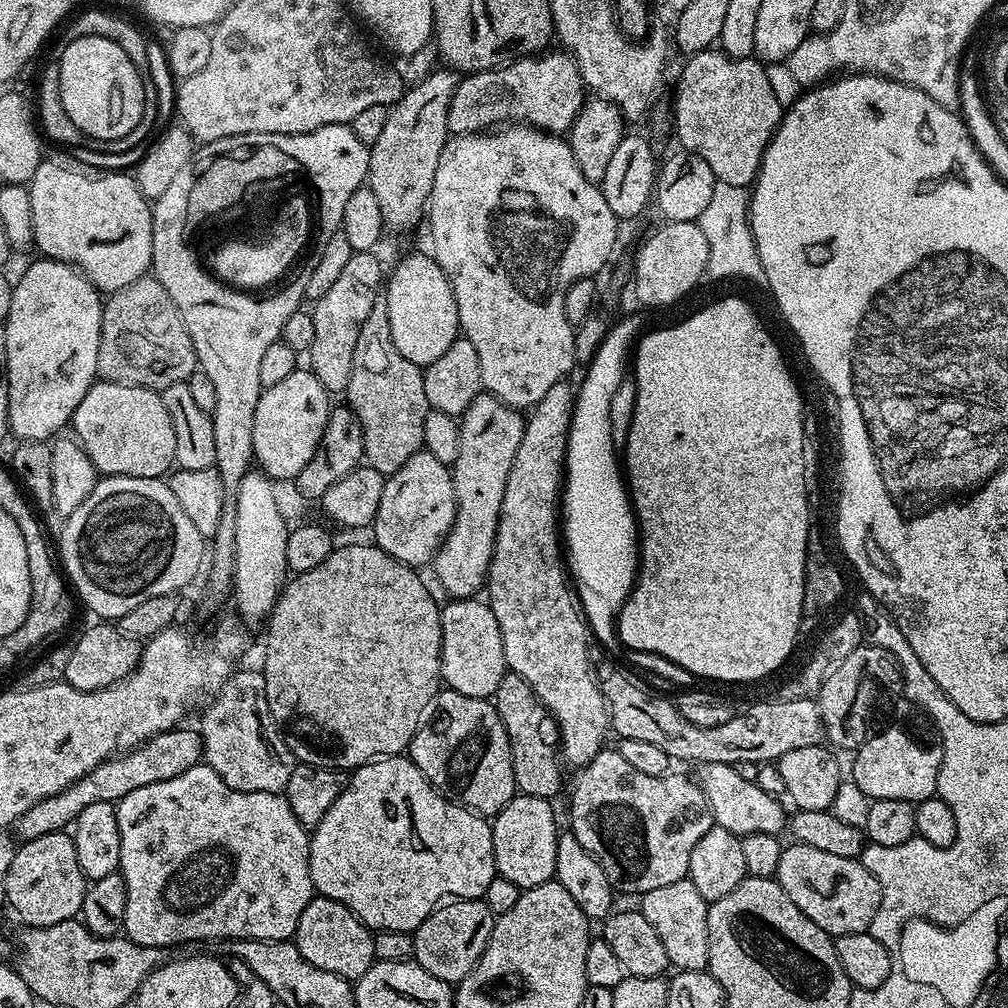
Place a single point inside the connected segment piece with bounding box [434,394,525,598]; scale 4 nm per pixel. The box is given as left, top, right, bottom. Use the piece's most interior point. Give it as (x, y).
(490, 431)

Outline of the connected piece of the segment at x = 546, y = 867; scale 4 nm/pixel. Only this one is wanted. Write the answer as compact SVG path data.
M517 794L491 821L496 874L522 890L542 886L542 882L556 875L558 829L552 803L551 799L542 796Z

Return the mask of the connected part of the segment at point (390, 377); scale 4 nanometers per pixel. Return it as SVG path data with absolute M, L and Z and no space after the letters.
M383 298L374 302L374 310L362 322L362 330L358 330L358 342L354 346L354 363L350 365L350 382L346 389L346 406L356 416L362 432L364 443L364 460L367 467L378 470L387 478L398 471L414 453L424 447L422 425L426 422L426 414L430 410L426 402L426 386L421 365L410 362L398 354L398 346L394 346L394 338L390 334L390 318L388 307Z

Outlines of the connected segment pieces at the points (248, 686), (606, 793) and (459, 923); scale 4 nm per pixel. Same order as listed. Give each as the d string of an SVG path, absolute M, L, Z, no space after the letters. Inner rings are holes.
M233 671L224 687L203 709L204 721L198 731L204 743L203 763L208 764L230 786L239 792L283 793L290 774L298 763L289 741L280 737L278 722L266 702L263 671Z
M618 750L608 751L600 751L590 763L584 765L583 768L575 773L576 781L572 784L571 835L576 836L578 842L582 842L584 849L599 862L602 870L606 870L606 878L612 884L613 889L620 891L621 888L624 892L643 894L650 890L658 890L658 886L670 886L670 882L678 882L685 879L690 866L690 850L694 850L694 846L698 846L698 838L702 838L702 834L706 834L706 830L710 830L714 826L712 811L706 802L706 794L691 775L675 776L675 774L669 774L666 776L651 776L650 774L638 774L634 770L634 766L630 766L630 762L626 762L626 758L622 758L622 754Z
M449 899L433 908L432 912L418 926L412 941L414 942L414 959L434 978L442 978L453 986L459 984L470 970L479 962L480 956L486 950L492 927L496 917L485 906L483 899L457 900Z

